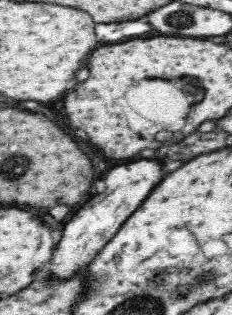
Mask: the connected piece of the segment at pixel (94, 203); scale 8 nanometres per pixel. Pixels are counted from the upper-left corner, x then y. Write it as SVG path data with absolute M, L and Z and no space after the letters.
M142 159L142 161L134 161L134 163L128 163L128 165L120 165L120 167L110 169L104 177L106 191L92 197L66 223L64 235L62 235L58 249L56 249L56 255L52 259L50 275L68 279L72 273L78 273L80 269L84 269L94 259L94 255L98 251L102 251L102 247L116 235L120 225L136 211L136 207L140 207L140 203L150 195L150 191L162 179L164 179L162 163L154 161L154 159Z

